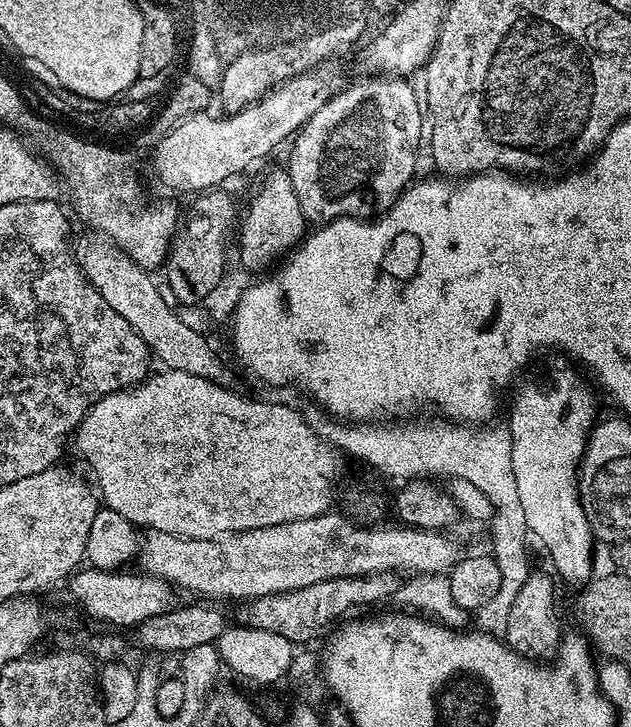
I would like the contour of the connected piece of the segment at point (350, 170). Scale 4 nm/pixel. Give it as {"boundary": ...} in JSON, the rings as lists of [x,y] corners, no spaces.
{"boundary":[[[374,76],[364,79],[348,88],[345,92],[337,91],[333,96],[323,104],[319,110],[311,116],[304,125],[300,127],[300,131],[296,133],[291,141],[292,161],[286,164],[288,177],[294,182],[294,194],[298,194],[298,206],[302,206],[302,214],[305,221],[311,222],[313,225],[329,224],[331,220],[341,220],[344,216],[353,216],[356,220],[366,220],[375,217],[377,214],[389,212],[394,206],[397,196],[404,191],[405,187],[413,183],[414,177],[417,175],[416,155],[418,154],[418,146],[422,138],[422,126],[426,123],[425,113],[422,111],[422,100],[414,89],[408,85],[407,79],[398,76]]]}

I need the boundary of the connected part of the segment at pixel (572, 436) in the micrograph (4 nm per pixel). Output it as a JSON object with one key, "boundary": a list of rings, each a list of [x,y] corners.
{"boundary":[[[572,372],[558,373],[552,384],[524,384],[518,388],[512,400],[512,413],[506,421],[506,427],[512,434],[518,502],[522,502],[522,514],[526,514],[529,533],[537,536],[541,546],[552,555],[555,575],[560,575],[568,584],[583,586],[594,576],[594,537],[580,505],[578,469],[590,429],[598,420],[597,393],[592,393]]]}

